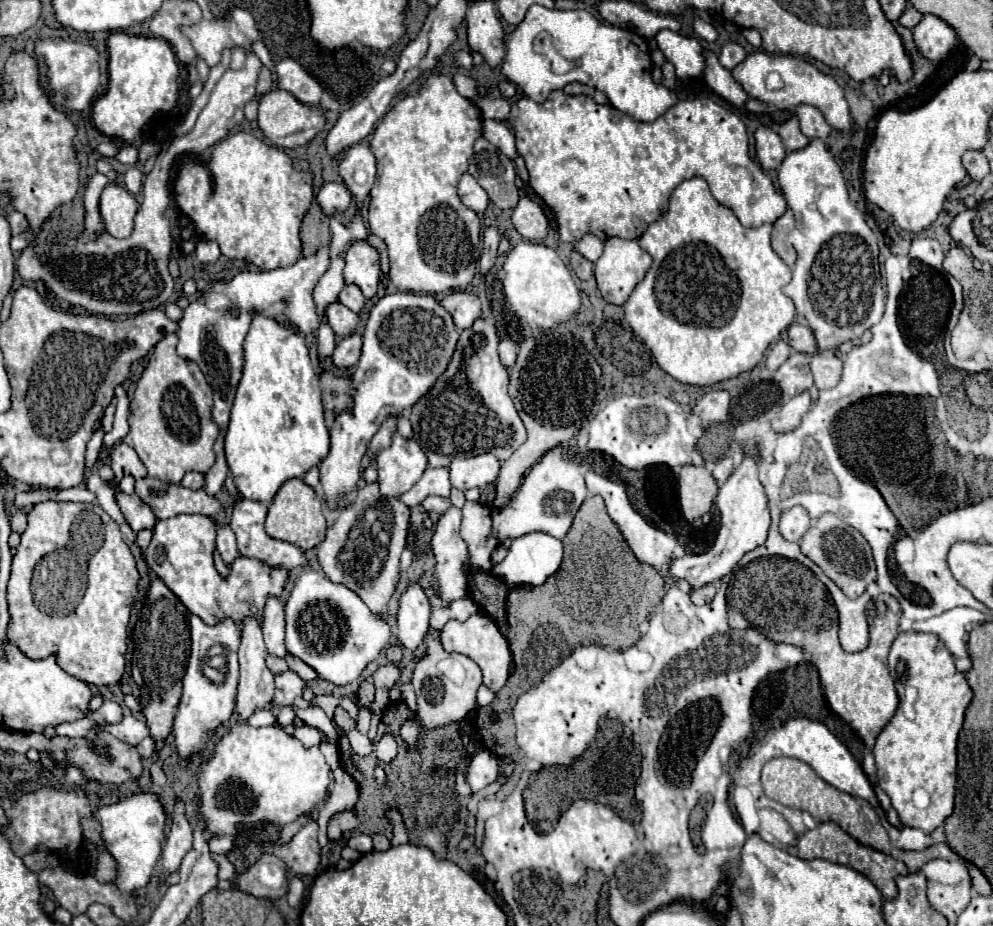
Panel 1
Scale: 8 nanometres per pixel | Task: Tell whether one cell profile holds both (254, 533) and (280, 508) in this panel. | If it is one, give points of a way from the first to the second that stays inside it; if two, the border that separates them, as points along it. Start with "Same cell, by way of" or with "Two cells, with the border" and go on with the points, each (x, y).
Two cells, with the border (269, 505), (265, 519), (266, 532), (272, 538), (290, 542), (290, 544), (295, 544), (298, 548), (305, 551)

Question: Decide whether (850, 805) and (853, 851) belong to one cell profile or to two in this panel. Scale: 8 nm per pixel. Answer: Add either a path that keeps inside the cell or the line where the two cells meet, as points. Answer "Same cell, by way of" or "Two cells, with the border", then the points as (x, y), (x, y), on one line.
Two cells, with the border (824, 822), (835, 822), (852, 836), (854, 840), (860, 842), (862, 846), (868, 846), (868, 848), (879, 850), (893, 857)

